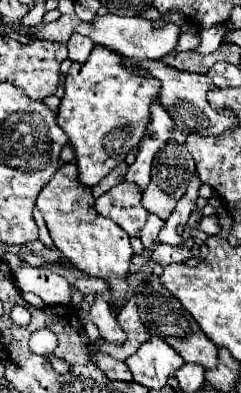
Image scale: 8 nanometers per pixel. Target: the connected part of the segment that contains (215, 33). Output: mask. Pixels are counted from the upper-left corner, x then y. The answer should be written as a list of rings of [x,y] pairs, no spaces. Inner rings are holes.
[[[221,25],[203,29],[203,31],[201,31],[201,43],[199,43],[199,47],[197,47],[195,51],[201,53],[201,55],[213,53],[213,51],[221,45],[221,37],[223,37],[223,33],[225,33],[225,27],[221,27]]]

